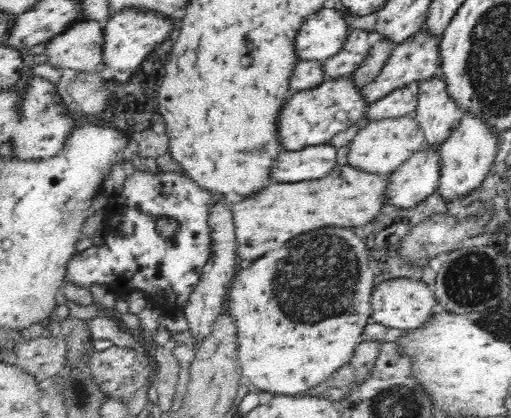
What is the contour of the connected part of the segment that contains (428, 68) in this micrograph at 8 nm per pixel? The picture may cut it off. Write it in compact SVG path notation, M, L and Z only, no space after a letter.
M422 28L412 38L408 38L394 47L392 56L388 58L386 66L382 68L382 72L378 78L370 84L366 84L362 89L364 90L365 98L372 104L376 100L380 100L390 94L392 90L398 87L403 87L412 81L421 81L432 78L440 73L440 66L442 62L442 55L440 55L441 38L425 32Z

